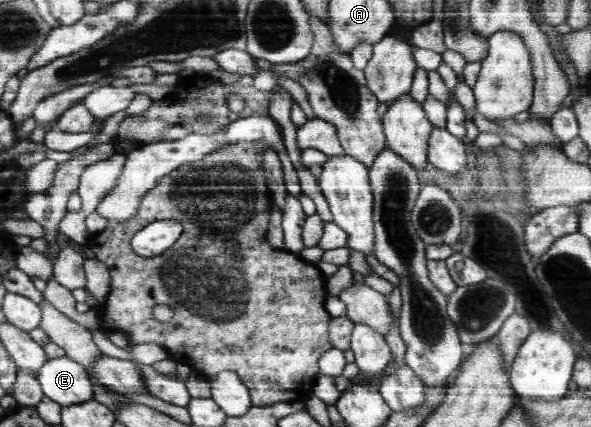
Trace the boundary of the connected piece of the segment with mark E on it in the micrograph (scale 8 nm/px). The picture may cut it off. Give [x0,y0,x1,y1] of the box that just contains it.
[39,356,95,406]

